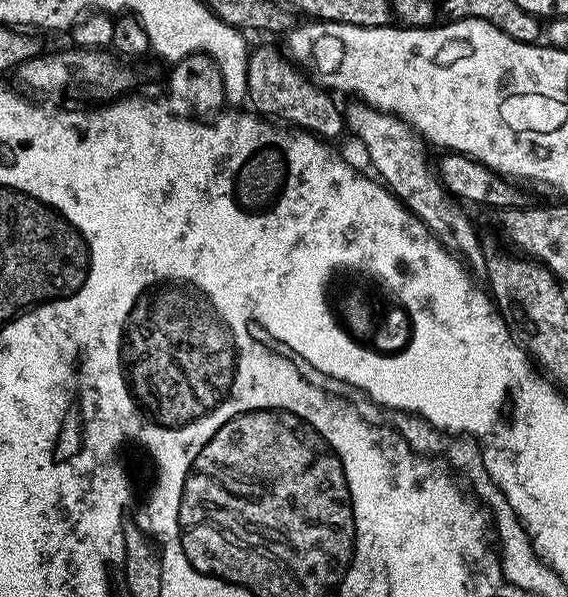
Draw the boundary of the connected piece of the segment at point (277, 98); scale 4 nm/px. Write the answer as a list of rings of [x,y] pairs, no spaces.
[[[268,45],[253,48],[249,59],[247,93],[249,104],[253,105],[251,108],[261,116],[310,132],[323,140],[341,138],[346,129],[345,116],[341,108],[338,109],[336,99],[299,69],[280,49],[278,51]]]

